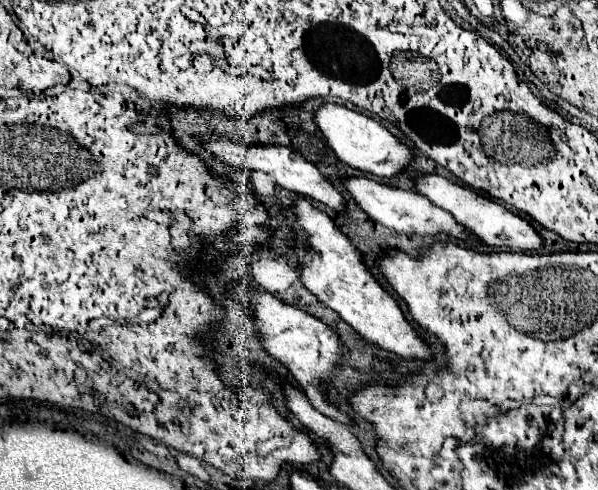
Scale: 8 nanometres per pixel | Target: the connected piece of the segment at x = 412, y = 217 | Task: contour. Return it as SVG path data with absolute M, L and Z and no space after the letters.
M339 174L339 180L343 182L343 186L347 188L347 192L353 196L353 200L357 202L357 206L375 222L395 230L395 232L403 232L403 234L419 234L419 236L435 236L439 232L451 234L455 238L465 238L465 228L455 224L453 216L443 212L441 208L435 208L433 204L429 204L429 200L423 200L423 196L409 192L409 190L401 190L401 188L393 188L389 184L381 184L377 180L371 178L359 178L359 176L347 176L347 174Z

